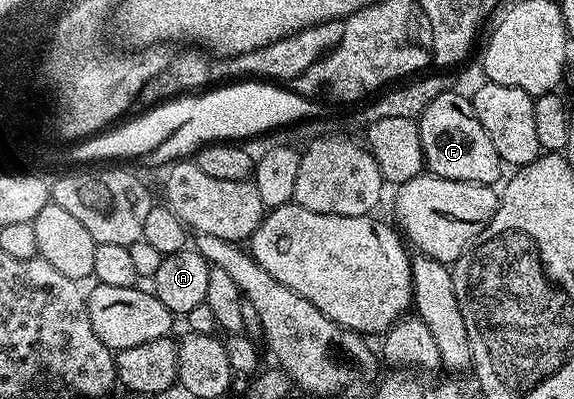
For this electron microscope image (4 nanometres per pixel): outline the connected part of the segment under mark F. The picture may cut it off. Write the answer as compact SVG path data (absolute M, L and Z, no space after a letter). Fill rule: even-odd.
M449 90L438 94L430 106L418 117L420 133L422 134L422 154L427 171L438 178L450 178L454 182L478 182L479 184L499 185L502 161L498 150L494 150L494 142L486 135L482 122L478 122L478 114L474 114L474 106L467 95Z

